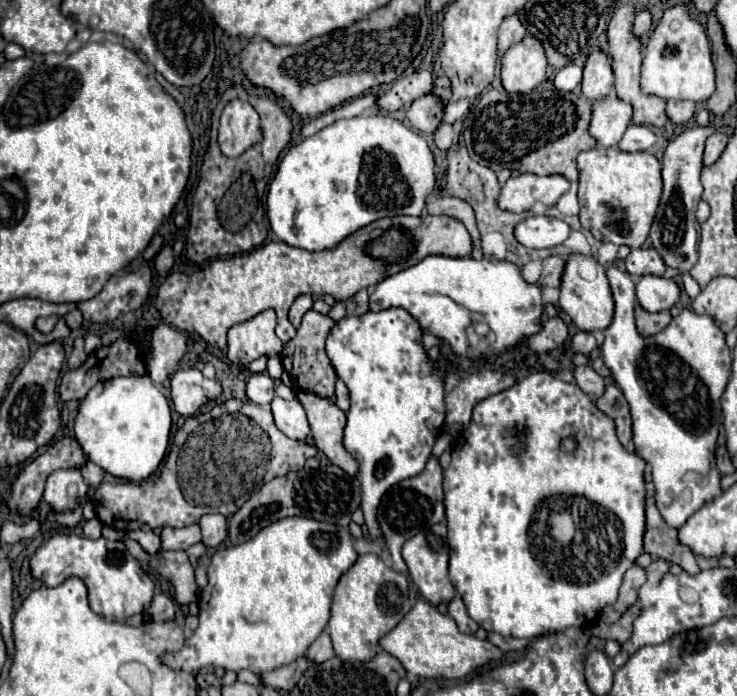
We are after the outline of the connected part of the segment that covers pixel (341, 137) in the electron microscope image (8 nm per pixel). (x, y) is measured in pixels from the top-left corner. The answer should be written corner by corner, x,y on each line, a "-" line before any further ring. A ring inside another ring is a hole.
380,114
336,120
318,134
292,146
268,188
266,214
272,232
280,242
304,250
334,248
342,238
384,216
422,216
426,200
436,186
434,156
426,140
400,120

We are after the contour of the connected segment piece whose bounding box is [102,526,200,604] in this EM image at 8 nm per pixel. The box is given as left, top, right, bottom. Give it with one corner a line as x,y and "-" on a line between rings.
104,526
102,536
108,540
124,540
130,554
138,560
138,562
146,562
148,566
152,566
156,562
156,572
164,578
168,578
172,582
172,586
176,588
176,600
180,604
192,604
198,600
198,584
196,578
192,574
192,564
188,562
186,552
178,550
160,550
156,554
144,552
144,548
140,548
140,544
136,544
136,540
130,540
124,536
124,532
118,532
114,528

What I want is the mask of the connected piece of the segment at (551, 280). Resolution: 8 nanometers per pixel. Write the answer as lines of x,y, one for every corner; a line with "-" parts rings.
548,256
544,260
544,270
542,270
542,276
540,276
538,284
540,286
560,286
564,268
566,268
566,258
562,258
562,256

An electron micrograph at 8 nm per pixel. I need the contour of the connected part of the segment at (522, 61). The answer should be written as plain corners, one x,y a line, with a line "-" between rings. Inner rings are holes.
526,36
502,56
502,86
508,94
532,92
544,80
544,74
544,48
532,36

